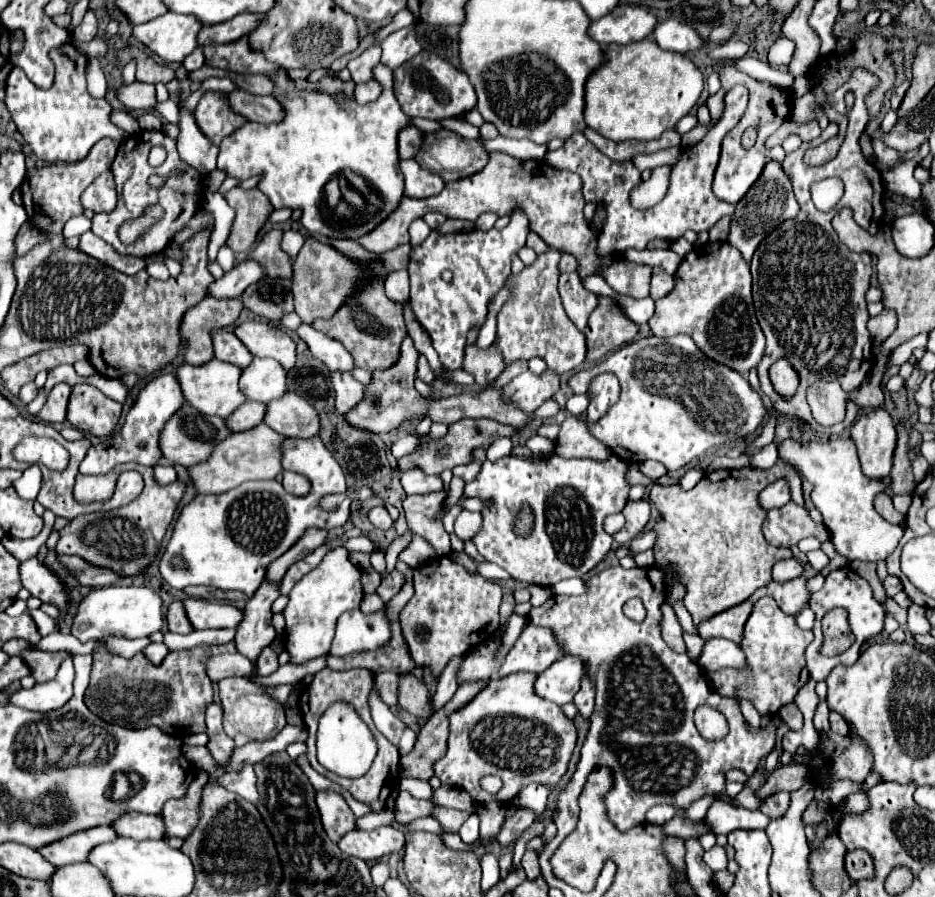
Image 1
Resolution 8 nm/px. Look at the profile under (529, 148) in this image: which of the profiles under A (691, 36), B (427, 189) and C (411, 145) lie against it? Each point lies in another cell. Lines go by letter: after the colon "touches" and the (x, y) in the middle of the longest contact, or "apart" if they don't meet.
A: apart
B: apart
C: apart

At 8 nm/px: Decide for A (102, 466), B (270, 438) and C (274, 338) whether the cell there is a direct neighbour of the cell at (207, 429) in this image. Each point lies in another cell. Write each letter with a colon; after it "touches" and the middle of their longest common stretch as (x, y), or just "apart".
A: touches (162, 428)
B: touches (210, 452)
C: apart

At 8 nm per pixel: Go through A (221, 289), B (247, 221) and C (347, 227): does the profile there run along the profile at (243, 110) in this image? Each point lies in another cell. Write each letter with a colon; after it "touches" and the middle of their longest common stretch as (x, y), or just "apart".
A: apart
B: apart
C: touches (273, 121)

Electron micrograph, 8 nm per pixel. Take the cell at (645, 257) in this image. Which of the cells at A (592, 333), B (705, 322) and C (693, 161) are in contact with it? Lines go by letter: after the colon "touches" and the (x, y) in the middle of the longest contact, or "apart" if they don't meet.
A: apart
B: touches (678, 266)
C: touches (634, 249)

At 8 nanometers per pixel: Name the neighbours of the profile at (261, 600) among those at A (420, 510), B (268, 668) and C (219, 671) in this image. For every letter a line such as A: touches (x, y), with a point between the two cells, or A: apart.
A: apart
B: touches (260, 654)
C: touches (246, 657)

